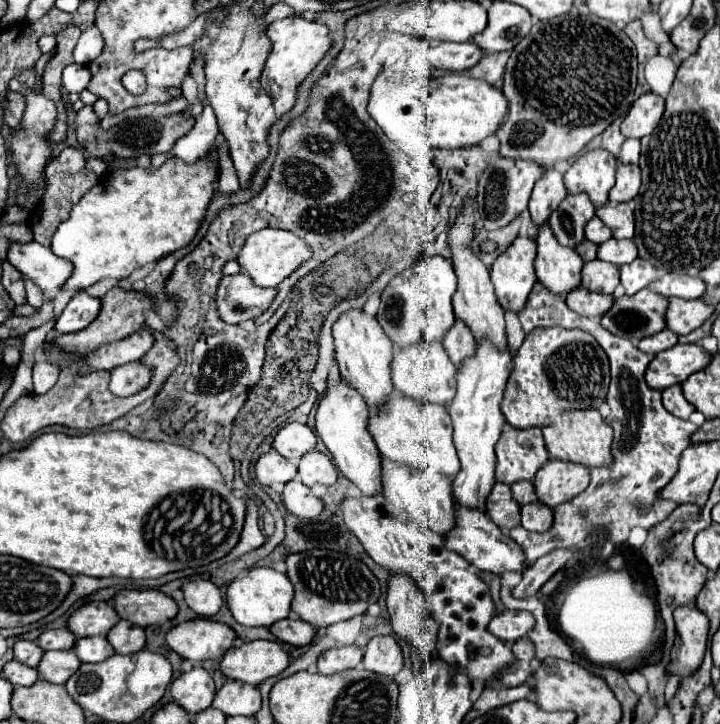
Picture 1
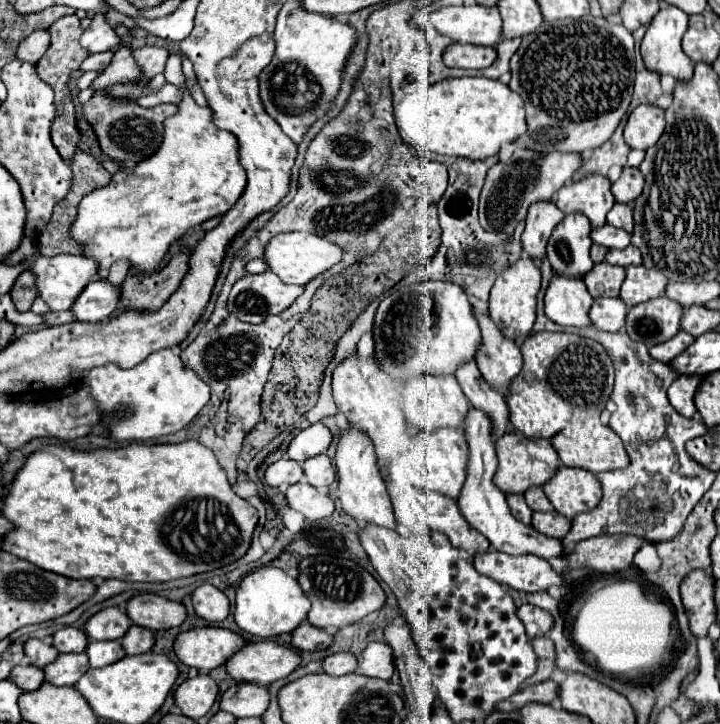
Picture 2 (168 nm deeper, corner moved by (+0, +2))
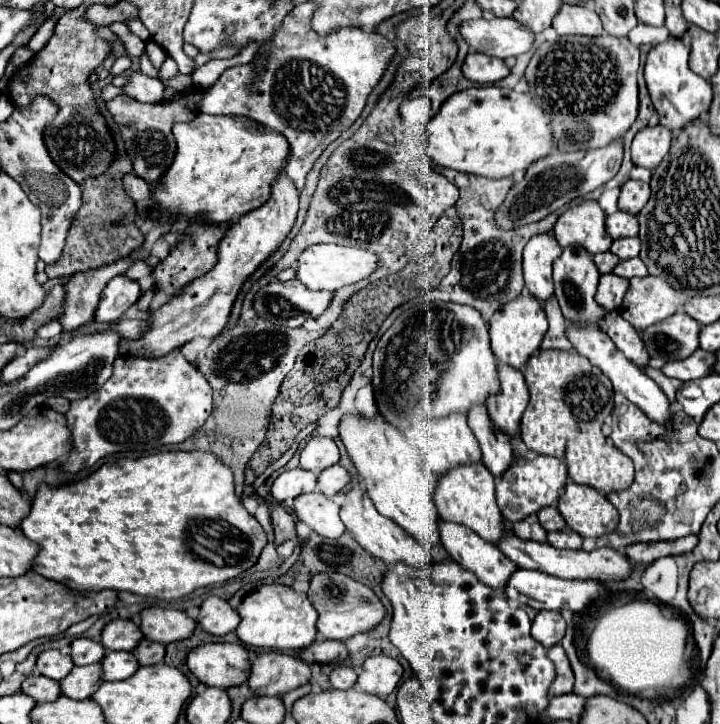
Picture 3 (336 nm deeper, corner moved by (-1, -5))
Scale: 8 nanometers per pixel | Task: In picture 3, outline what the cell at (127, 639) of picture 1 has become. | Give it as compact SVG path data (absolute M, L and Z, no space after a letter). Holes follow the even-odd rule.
M142 640L142 642L136 646L134 656L136 656L136 660L138 660L142 666L158 664L158 662L164 660L164 646L158 644L158 642L152 642L152 640Z

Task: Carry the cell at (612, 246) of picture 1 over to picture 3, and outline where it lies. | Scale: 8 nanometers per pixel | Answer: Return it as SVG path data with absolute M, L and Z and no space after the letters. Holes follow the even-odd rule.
M630 258L630 260L620 262L620 266L616 266L614 272L618 276L622 276L622 278L628 278L628 280L634 278L634 276L638 276L638 278L648 276L648 270L646 270L646 266L644 266L644 262L640 258Z

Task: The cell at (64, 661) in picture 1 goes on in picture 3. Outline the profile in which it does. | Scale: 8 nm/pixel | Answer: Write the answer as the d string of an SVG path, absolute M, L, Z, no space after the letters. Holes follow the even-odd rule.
M76 666L64 680L60 680L62 694L72 700L88 700L102 684L102 666Z

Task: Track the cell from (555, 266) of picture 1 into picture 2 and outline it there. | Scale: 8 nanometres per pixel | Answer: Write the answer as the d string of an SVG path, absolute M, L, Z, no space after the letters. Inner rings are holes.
M553 275L545 291L545 315L559 325L585 327L591 325L587 317L591 301L593 297L583 279L563 279L563 275Z

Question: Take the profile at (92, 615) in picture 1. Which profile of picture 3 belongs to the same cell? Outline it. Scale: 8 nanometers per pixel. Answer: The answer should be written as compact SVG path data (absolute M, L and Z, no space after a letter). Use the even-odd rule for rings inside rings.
M112 620L102 630L102 644L106 650L132 652L142 638L142 630L132 620Z

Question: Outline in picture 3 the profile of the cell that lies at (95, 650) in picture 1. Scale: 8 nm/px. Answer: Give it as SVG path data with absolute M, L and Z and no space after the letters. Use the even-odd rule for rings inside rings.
M108 652L102 660L102 666L104 680L126 680L140 668L132 652Z

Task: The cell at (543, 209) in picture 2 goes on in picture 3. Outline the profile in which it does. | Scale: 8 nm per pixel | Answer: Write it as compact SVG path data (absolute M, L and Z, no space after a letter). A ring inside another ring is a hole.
M538 234L530 238L530 242L524 248L526 290L540 302L546 302L554 296L552 264L560 254L562 250L552 234Z

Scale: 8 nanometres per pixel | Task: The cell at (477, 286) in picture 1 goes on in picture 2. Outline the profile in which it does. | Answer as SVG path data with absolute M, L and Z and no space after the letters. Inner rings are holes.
M473 309L473 315L481 329L481 343L475 357L477 367L481 375L501 395L505 395L509 381L521 371L521 351L513 339L503 339L503 331L495 327L495 321L491 321L489 313Z

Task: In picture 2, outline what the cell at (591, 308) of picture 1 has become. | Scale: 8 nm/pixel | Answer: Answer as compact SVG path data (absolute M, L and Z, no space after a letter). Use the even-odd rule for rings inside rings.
M599 297L593 299L591 311L591 325L601 331L619 331L625 325L625 315L627 315L627 305L619 297Z

